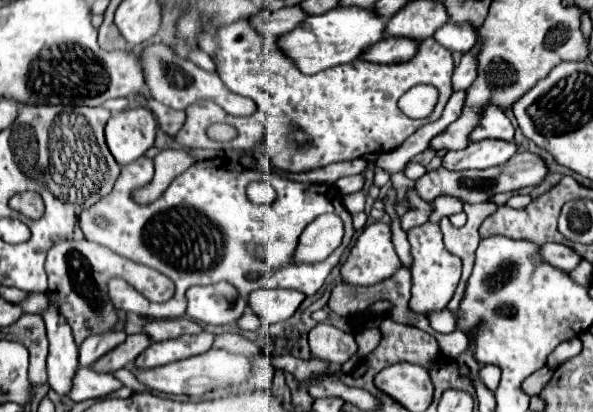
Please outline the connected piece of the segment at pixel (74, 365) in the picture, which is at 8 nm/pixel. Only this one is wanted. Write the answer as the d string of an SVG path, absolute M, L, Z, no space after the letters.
M52 304L42 314L42 318L46 322L48 342L50 342L48 384L56 394L68 396L68 392L72 388L72 380L78 372L78 346L74 342L70 326L54 310Z

